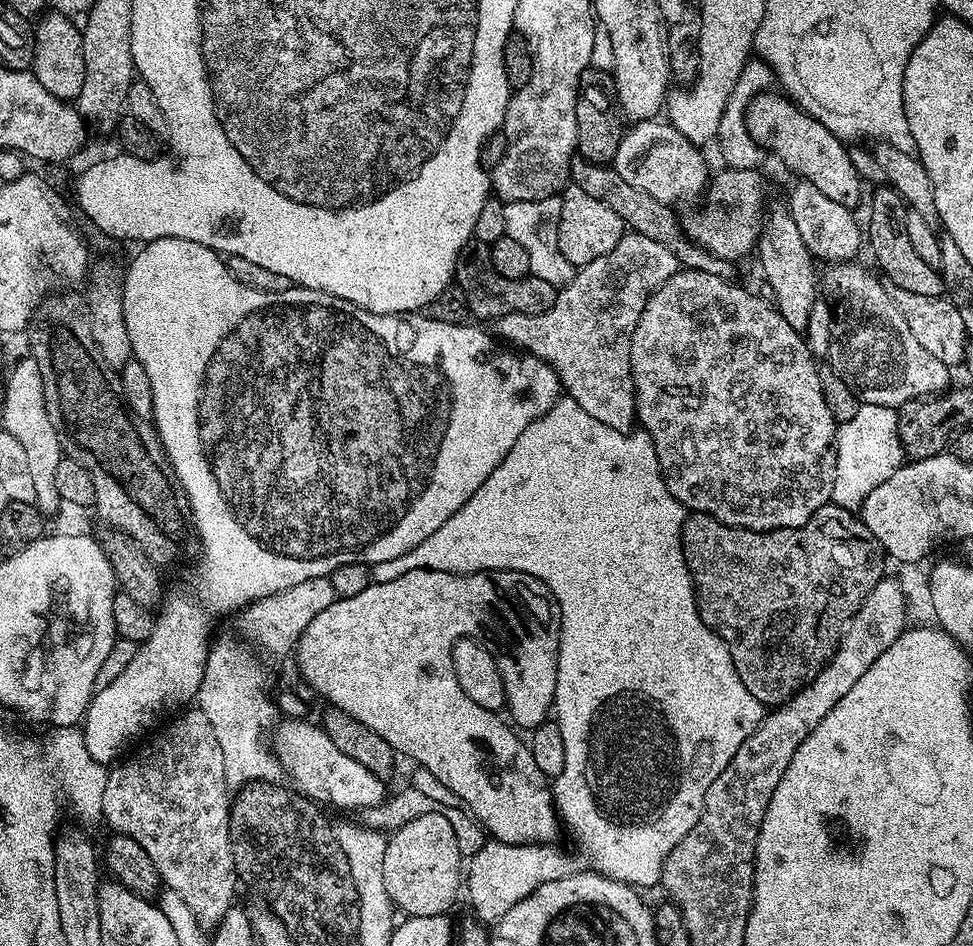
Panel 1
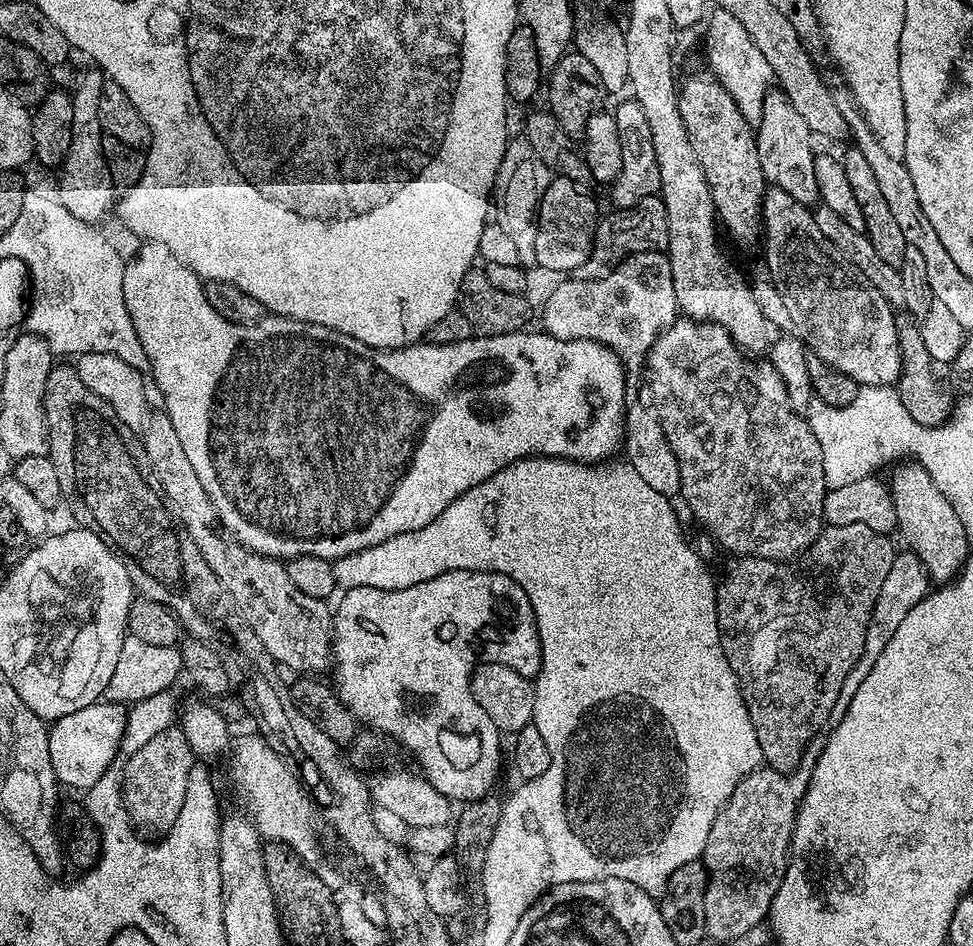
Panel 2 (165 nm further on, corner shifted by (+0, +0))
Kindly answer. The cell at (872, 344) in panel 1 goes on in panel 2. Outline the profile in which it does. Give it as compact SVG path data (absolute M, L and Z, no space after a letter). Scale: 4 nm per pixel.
M769 187L762 209L763 244L772 284L807 351L861 386L895 385L902 354L893 305L818 230L813 209L790 198L786 190Z

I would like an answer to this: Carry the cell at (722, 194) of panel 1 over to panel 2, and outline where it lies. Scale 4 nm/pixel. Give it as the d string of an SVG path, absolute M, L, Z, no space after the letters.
M647 196L630 208L615 209L612 212L606 217L603 215L597 223L591 256L580 269L585 279L604 277L608 271L634 253L663 251L668 247L667 212L662 196Z

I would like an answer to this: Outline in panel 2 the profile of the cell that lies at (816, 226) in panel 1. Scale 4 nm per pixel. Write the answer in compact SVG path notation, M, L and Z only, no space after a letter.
M772 90L765 98L764 113L756 128L756 145L758 146L758 162L762 162L765 181L775 187L786 190L790 198L800 204L815 205L820 200L820 187L816 177L817 149L812 149L814 133L810 126L790 102L784 93Z

